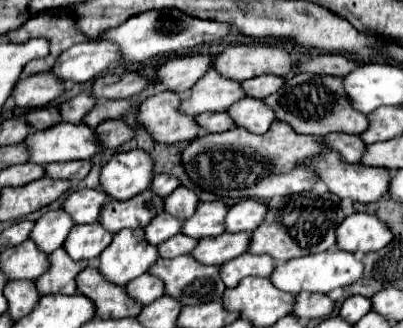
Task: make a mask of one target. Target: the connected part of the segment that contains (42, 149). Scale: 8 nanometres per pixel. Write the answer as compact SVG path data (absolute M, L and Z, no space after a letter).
M57 123L57 127L49 127L45 131L31 131L25 143L29 143L29 163L37 165L91 159L103 151L93 135L93 129L85 123Z

